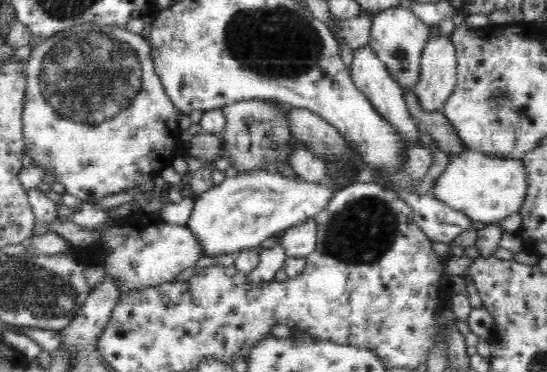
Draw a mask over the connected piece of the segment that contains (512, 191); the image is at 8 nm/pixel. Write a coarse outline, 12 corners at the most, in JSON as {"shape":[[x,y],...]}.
{"shape":[[466,148],[429,194],[481,225],[519,212],[522,160]]}

